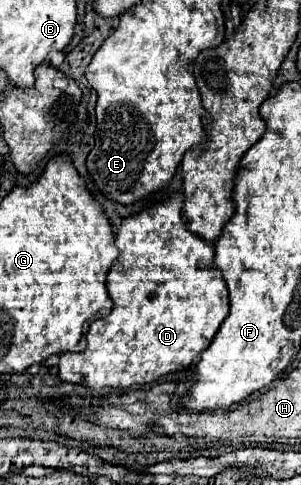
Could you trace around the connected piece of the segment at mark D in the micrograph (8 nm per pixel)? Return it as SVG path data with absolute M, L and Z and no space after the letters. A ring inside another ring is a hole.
M177 192L173 194L171 198L167 198L163 204L153 204L151 208L147 210L141 210L139 214L135 216L129 216L121 222L119 230L117 230L117 238L115 238L115 244L117 248L121 250L119 258L115 260L115 264L111 266L109 274L107 274L107 292L109 296L113 298L113 310L109 316L101 318L101 320L95 320L91 326L89 326L89 332L87 332L87 346L83 352L77 352L77 354L61 354L59 356L59 378L65 380L65 382L71 382L71 384L83 384L83 386L89 386L89 388L129 388L129 386L135 386L135 384L151 384L155 380L159 380L161 376L165 374L171 374L171 372L181 372L185 368L189 368L191 364L197 362L197 358L201 356L201 352L205 348L209 348L213 336L217 334L219 326L223 324L223 320L227 318L229 314L229 298L227 298L227 286L225 286L225 280L219 272L219 268L213 266L213 254L215 254L215 248L201 240L199 236L191 234L187 230L187 226L183 224L181 220L181 208L183 208L183 194Z

